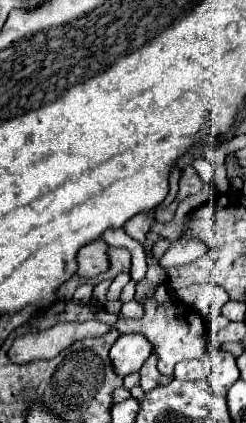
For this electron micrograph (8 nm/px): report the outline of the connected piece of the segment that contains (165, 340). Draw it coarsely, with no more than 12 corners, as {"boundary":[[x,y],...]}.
{"boundary":[[144,298],[140,321],[118,317],[120,333],[142,333],[170,375],[206,355],[204,317],[176,301]]}

